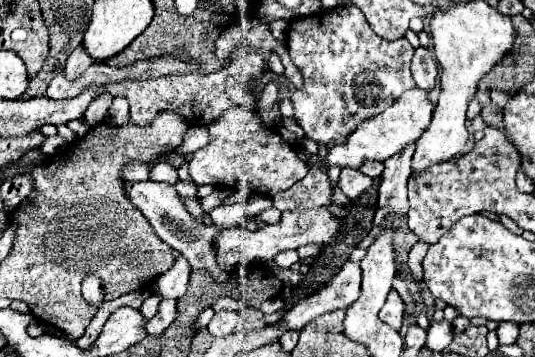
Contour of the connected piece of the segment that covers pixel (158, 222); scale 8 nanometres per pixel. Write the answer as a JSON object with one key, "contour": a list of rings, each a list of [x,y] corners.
{"contour":[[[126,182],[126,192],[128,198],[132,200],[132,204],[148,218],[148,222],[152,224],[152,228],[156,230],[156,234],[170,244],[174,250],[178,250],[190,264],[190,268],[202,268],[208,270],[218,282],[228,280],[226,272],[220,270],[218,262],[216,262],[216,238],[220,236],[220,232],[224,228],[216,226],[216,224],[204,224],[198,222],[184,206],[180,194],[176,192],[176,188],[172,184],[160,184],[160,182]]]}

